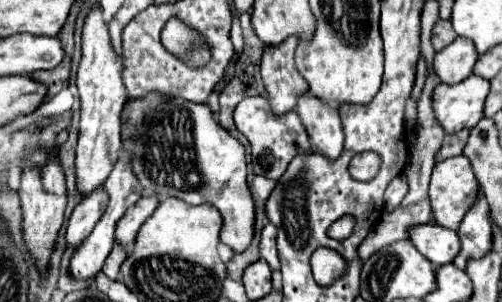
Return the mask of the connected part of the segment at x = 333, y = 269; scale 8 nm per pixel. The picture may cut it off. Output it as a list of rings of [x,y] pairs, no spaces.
[[[322,247],[312,255],[312,273],[320,285],[336,281],[346,271],[346,261],[338,253]]]

